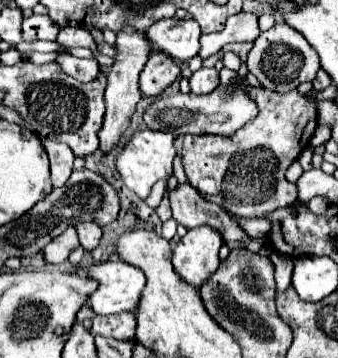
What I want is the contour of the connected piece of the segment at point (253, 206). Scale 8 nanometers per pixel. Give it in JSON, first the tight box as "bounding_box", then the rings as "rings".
{"bounding_box":[182,85,318,217],"rings":[[[248,85],[246,93],[258,105],[256,119],[248,121],[248,125],[238,129],[232,137],[184,135],[182,165],[188,183],[208,201],[240,217],[264,217],[270,211],[296,203],[296,185],[288,183],[284,173],[308,147],[318,125],[318,107],[296,89],[276,93]]]}

